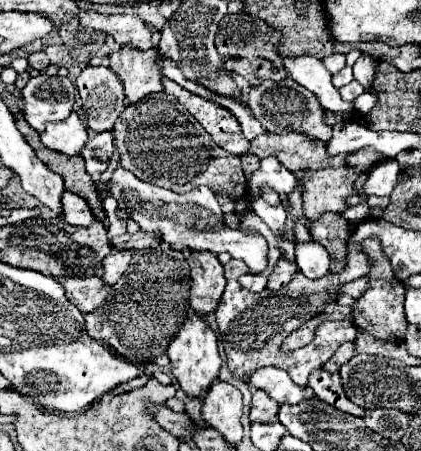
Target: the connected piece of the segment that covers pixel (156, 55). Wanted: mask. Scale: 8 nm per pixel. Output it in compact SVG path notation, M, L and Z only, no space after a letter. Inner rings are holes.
M123 45L119 51L109 55L109 67L123 81L127 103L137 103L149 93L163 91L161 53L155 47L141 51L131 45Z

